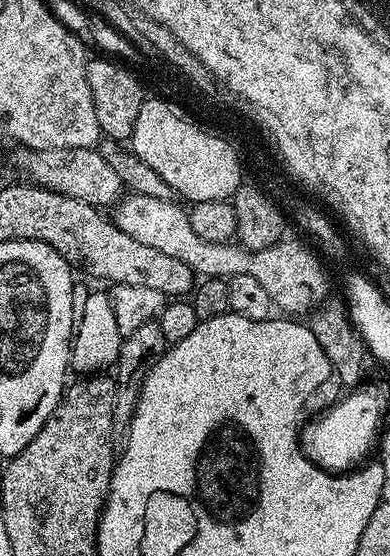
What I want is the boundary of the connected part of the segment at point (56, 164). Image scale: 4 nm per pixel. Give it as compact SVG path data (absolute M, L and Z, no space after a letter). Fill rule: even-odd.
M85 147L75 151L28 151L19 150L18 167L27 175L31 184L44 190L55 191L64 197L76 198L99 209L117 204L124 188L112 165L104 161L101 150ZM110 203L110 204L109 204Z

